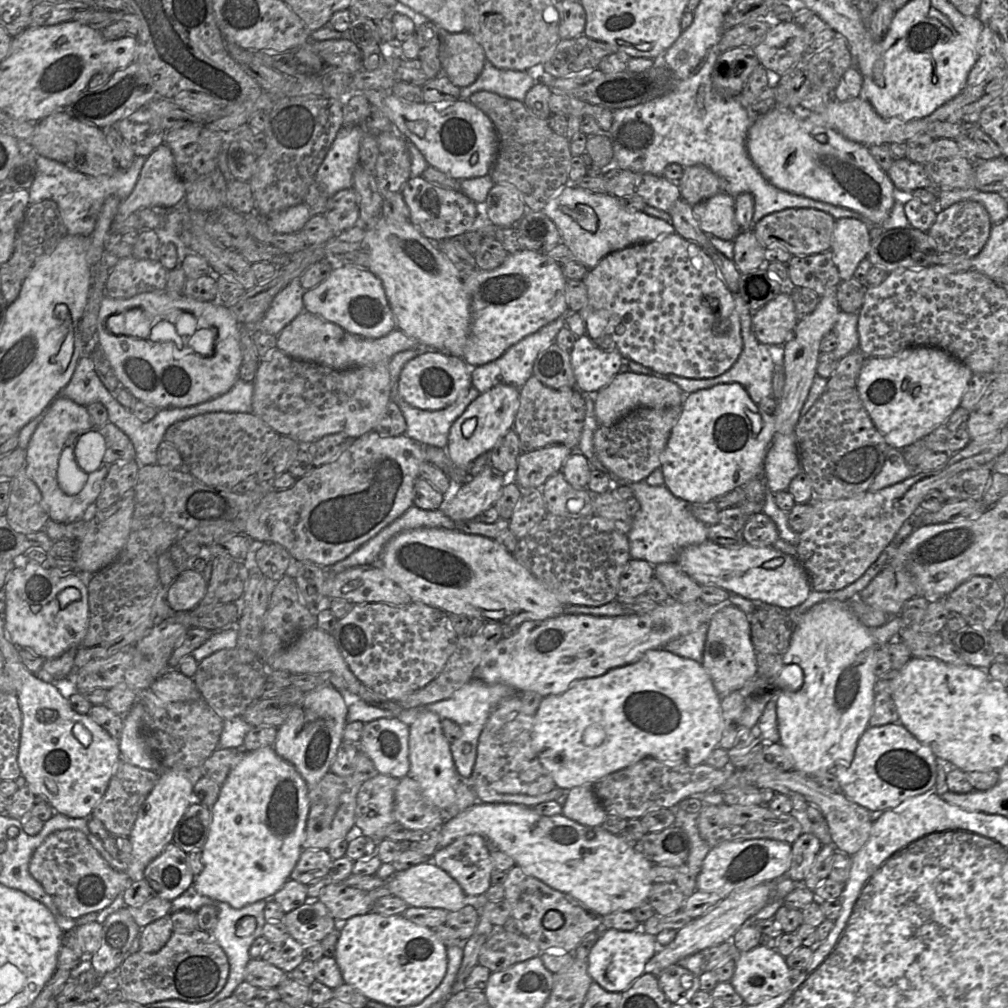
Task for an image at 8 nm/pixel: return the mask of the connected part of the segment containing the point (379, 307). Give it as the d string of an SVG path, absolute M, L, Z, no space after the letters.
M336 265L326 279L304 292L302 302L304 311L361 338L382 338L396 329L395 317L387 301L382 281L369 269Z

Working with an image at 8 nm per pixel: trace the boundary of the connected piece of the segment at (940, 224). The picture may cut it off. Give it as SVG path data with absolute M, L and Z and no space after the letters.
M963 200L939 212L927 233L933 240L937 252L974 258L987 243L991 229L992 224L985 207L976 201Z

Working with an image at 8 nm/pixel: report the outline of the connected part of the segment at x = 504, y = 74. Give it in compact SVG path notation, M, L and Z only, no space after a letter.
M486 59L478 78L472 84L461 88L460 100L468 100L477 91L489 91L523 102L526 93L535 83L526 70L500 69Z

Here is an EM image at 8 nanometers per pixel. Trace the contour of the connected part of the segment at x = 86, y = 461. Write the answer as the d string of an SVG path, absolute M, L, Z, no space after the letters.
M96 431L80 435L73 448L77 465L84 473L96 471L103 464L105 440Z

